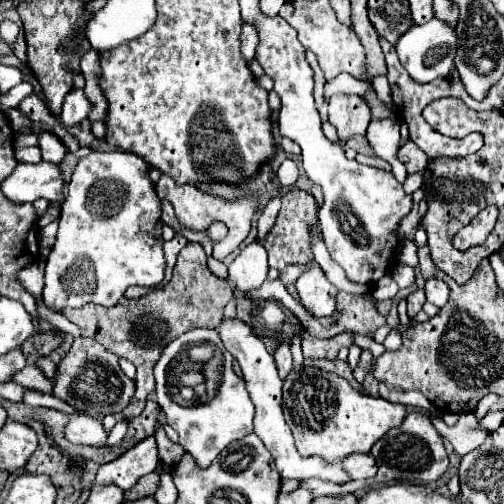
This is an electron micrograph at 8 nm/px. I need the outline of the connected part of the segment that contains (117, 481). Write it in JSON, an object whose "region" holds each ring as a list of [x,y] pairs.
{"region":[[[145,437],[135,447],[119,455],[115,461],[109,461],[99,467],[97,471],[97,483],[101,485],[117,485],[121,489],[131,489],[143,475],[155,471],[159,463],[157,455],[157,443],[155,437]]]}

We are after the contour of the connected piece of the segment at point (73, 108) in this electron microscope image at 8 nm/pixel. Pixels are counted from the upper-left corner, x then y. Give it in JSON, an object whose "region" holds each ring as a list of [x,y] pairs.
{"region":[[[73,89],[73,91],[67,93],[65,103],[63,103],[63,111],[61,111],[63,125],[79,123],[79,121],[85,119],[91,111],[93,111],[93,103],[87,99],[85,91],[83,91],[83,89]]]}

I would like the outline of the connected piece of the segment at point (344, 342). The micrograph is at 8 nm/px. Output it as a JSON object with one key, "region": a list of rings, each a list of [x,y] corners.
{"region":[[[351,331],[339,333],[333,339],[317,339],[313,335],[303,335],[303,339],[301,339],[303,355],[307,359],[329,359],[329,361],[333,361],[333,359],[337,359],[337,351],[341,347],[349,347],[353,343],[353,337],[355,337],[355,333],[351,333]]]}

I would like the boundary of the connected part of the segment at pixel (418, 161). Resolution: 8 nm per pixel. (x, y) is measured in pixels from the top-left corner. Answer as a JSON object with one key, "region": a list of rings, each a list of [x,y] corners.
{"region":[[[407,139],[405,145],[399,149],[399,159],[405,163],[409,173],[423,171],[427,167],[427,163],[429,163],[429,157],[411,139]]]}

